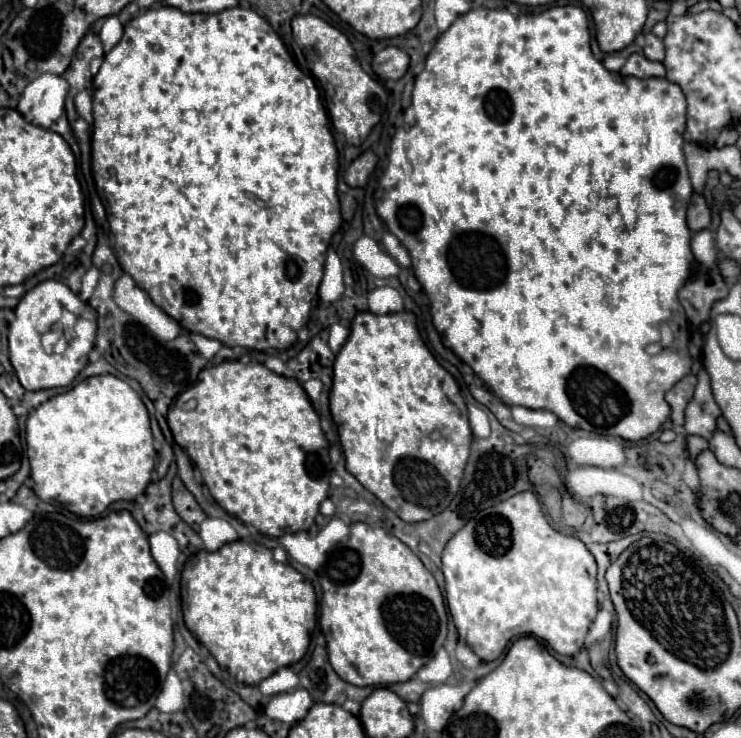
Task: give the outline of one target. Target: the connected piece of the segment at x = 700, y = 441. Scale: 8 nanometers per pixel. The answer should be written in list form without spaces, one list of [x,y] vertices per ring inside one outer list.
[[[685,436],[687,440],[687,458],[689,460],[695,460],[703,450],[709,448],[709,442],[701,436]]]

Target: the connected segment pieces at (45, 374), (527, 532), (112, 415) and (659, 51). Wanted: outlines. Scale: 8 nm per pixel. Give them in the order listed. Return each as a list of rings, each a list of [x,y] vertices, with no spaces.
[[[45,280],[45,282],[37,284],[19,300],[19,304],[15,308],[15,320],[9,324],[9,360],[25,390],[69,386],[75,380],[75,376],[81,372],[81,368],[87,364],[87,356],[94,346],[96,337],[96,323],[93,323],[92,330],[78,329],[77,335],[73,336],[73,339],[67,336],[69,344],[63,354],[45,354],[45,350],[61,352],[63,348],[53,348],[53,344],[63,336],[42,336],[58,321],[58,315],[63,308],[68,308],[69,312],[78,314],[85,306],[87,304],[78,295],[71,292],[63,282],[57,282],[57,280]]]
[[[519,492],[471,518],[445,546],[443,566],[445,598],[449,614],[463,640],[483,662],[497,660],[507,642],[519,636],[545,640],[555,652],[573,656],[583,648],[589,624],[597,616],[597,564],[591,552],[575,536],[553,530],[533,492]]]
[[[111,374],[91,376],[71,390],[43,402],[29,414],[25,432],[35,494],[45,502],[63,504],[81,518],[95,518],[117,500],[135,500],[147,488],[157,460],[145,404],[127,382]]]
[[[647,34],[645,40],[647,40],[647,44],[645,44],[645,48],[643,48],[643,54],[645,54],[649,60],[657,60],[657,62],[661,62],[661,60],[665,58],[663,40],[657,38],[655,34]]]

